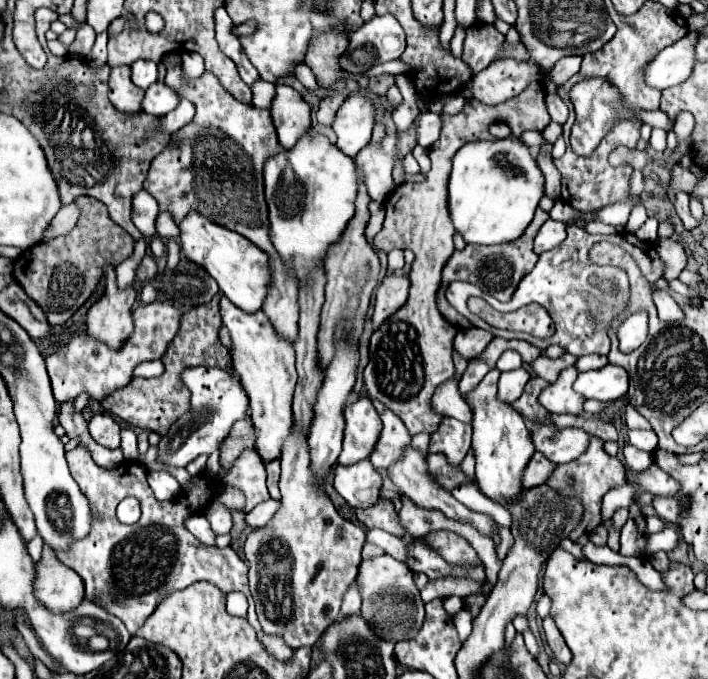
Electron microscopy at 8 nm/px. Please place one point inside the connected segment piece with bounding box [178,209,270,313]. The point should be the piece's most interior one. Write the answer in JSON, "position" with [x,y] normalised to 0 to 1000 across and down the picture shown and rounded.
{"position":[340,398]}

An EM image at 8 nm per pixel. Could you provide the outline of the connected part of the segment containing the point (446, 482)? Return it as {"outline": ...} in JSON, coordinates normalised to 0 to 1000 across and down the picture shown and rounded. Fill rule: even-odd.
{"outline":[[[605,670],[602,673],[602,682],[605,682],[605,697],[607,703],[619,711],[619,714],[627,714],[630,720],[638,720],[641,714],[653,711],[653,708],[664,708],[653,691],[641,691],[638,685],[633,685],[630,673],[624,670]]]}

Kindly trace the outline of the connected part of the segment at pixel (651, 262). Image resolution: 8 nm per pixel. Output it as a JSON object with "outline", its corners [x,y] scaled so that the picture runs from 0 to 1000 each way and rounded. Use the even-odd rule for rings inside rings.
{"outline":[[[802,331],[802,349],[797,352],[794,361],[771,370],[763,376],[757,393],[734,414],[729,432],[723,434],[723,440],[718,446],[706,446],[703,440],[698,440],[695,434],[684,432],[681,426],[675,426],[672,420],[667,417],[655,417],[655,414],[641,414],[633,429],[630,429],[630,440],[633,446],[650,461],[655,464],[669,482],[678,482],[678,485],[686,485],[692,487],[698,496],[712,496],[712,499],[740,499],[763,514],[771,514],[774,508],[782,508],[788,505],[791,511],[797,511],[797,517],[819,526],[819,523],[833,523],[833,520],[845,520],[845,523],[859,523],[862,517],[862,499],[856,493],[856,485],[859,485],[859,476],[864,473],[867,464],[873,464],[881,452],[881,446],[887,443],[887,408],[879,396],[867,396],[867,393],[839,393],[831,381],[831,370],[839,358],[845,355],[859,355],[859,358],[867,358],[873,364],[879,364],[881,370],[887,370],[895,384],[901,387],[907,405],[912,414],[924,417],[935,408],[935,384],[929,381],[929,373],[927,373],[927,361],[924,358],[912,358],[912,355],[904,355],[898,346],[893,343],[884,343],[884,346],[833,346],[828,343],[825,337],[814,334],[814,331]],[[833,408],[847,408],[847,411],[859,411],[859,414],[867,414],[870,420],[876,420],[881,429],[879,432],[856,432],[850,429],[847,423],[836,420],[833,417]],[[661,437],[681,437],[684,443],[689,443],[701,458],[729,458],[740,449],[749,449],[749,446],[763,446],[766,452],[771,452],[774,464],[780,467],[782,479],[785,479],[785,490],[774,499],[760,499],[760,496],[751,496],[746,490],[723,490],[723,487],[709,487],[709,485],[698,485],[692,482],[689,476],[681,476],[678,467],[667,464],[658,452],[658,443]]]}

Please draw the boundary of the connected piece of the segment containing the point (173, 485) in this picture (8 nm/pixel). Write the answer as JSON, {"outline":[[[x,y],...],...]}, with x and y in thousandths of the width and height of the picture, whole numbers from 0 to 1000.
{"outline":[[[212,694],[209,711],[223,738],[240,738],[243,732],[251,732],[251,726],[257,723],[251,708],[237,694]]]}

